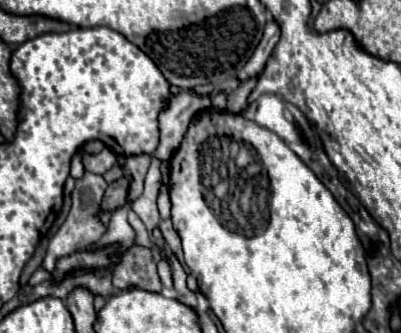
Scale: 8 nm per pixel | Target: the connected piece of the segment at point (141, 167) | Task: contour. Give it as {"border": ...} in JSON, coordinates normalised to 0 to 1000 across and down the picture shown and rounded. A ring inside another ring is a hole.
{"border":[[[344,462],[344,468],[319,468],[314,474],[314,523],[324,529],[324,565],[319,565],[319,607],[334,607],[339,595],[349,595],[354,583],[354,559],[359,559],[359,535],[374,498],[374,468],[364,462]]]}

